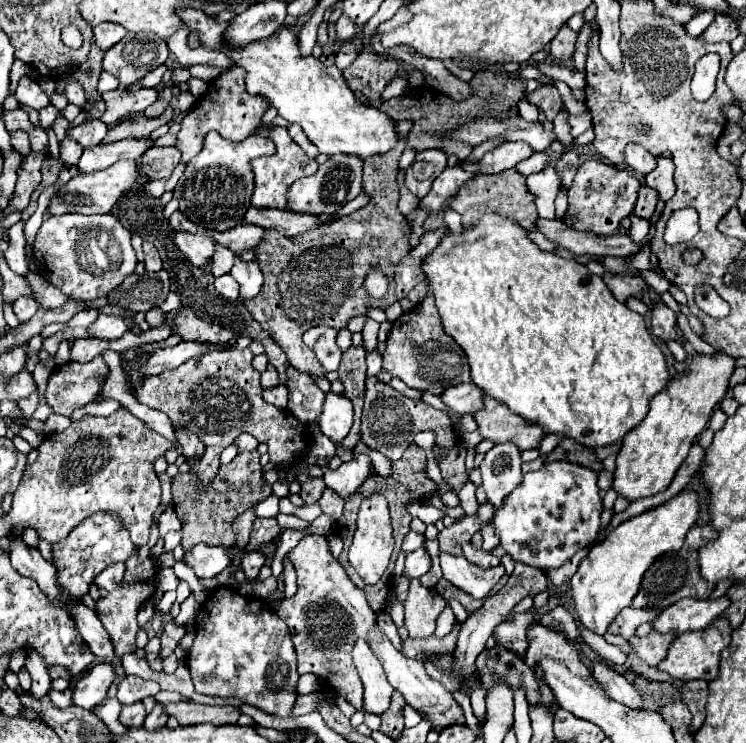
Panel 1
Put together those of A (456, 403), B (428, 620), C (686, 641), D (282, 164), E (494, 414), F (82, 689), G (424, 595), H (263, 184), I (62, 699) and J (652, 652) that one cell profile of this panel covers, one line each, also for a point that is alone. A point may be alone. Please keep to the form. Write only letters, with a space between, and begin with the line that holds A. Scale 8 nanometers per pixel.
A
B G
C
D H
E
F
I
J

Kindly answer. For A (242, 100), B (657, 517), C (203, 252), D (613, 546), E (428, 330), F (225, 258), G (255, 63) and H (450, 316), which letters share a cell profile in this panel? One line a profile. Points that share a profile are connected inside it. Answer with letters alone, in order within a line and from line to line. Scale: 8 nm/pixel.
A
B D
C
E
F
G
H

